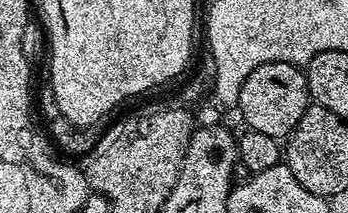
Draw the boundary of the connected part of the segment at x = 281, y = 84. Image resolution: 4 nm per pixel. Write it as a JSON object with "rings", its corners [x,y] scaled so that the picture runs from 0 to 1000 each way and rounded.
{"rings":[[[759,296],[701,371],[678,498],[695,526],[707,606],[733,606],[756,634],[802,653],[833,638],[833,620],[862,577],[862,540],[894,493],[891,432],[876,338],[839,296]]]}

